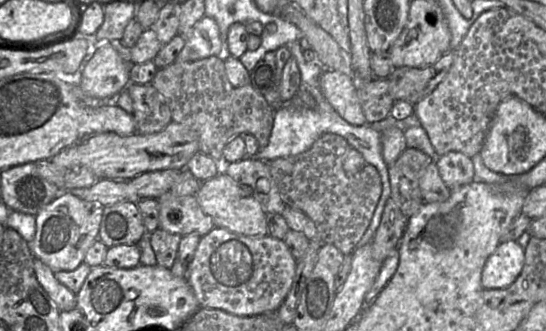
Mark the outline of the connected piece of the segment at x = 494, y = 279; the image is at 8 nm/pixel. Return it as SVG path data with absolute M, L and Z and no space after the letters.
M518 241L501 242L482 271L484 289L504 289L514 283L525 263L525 252Z

